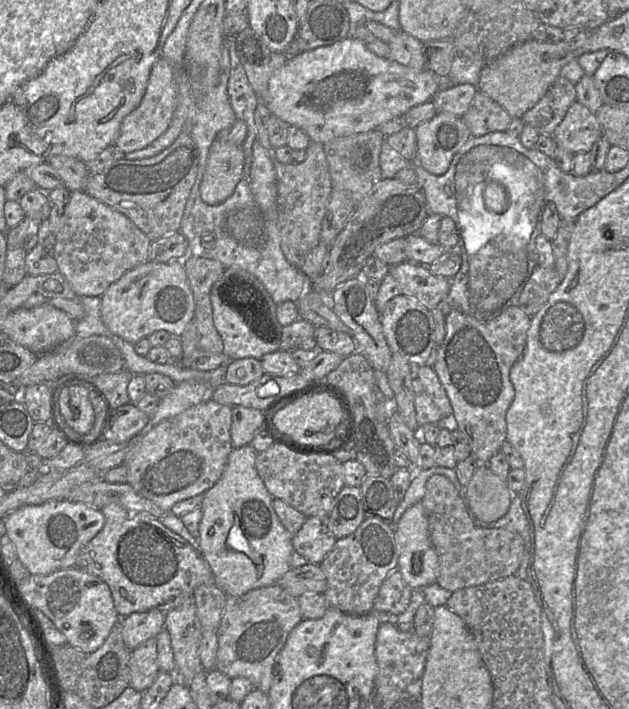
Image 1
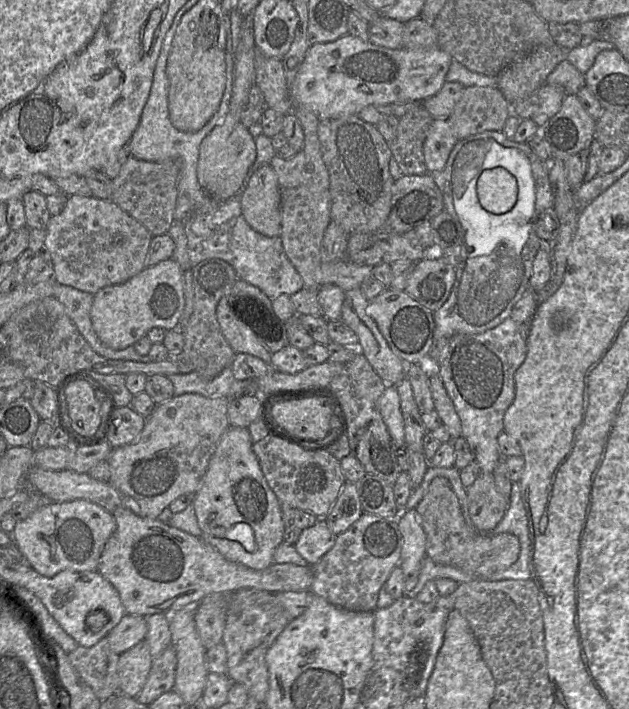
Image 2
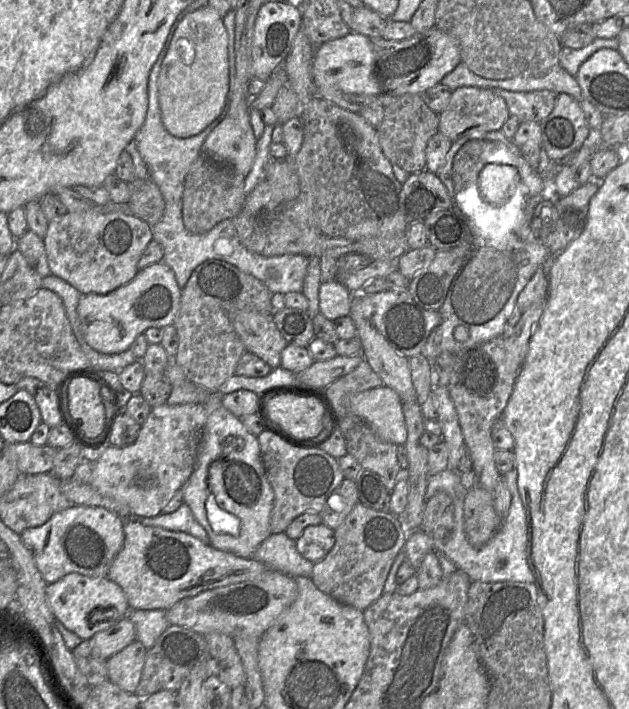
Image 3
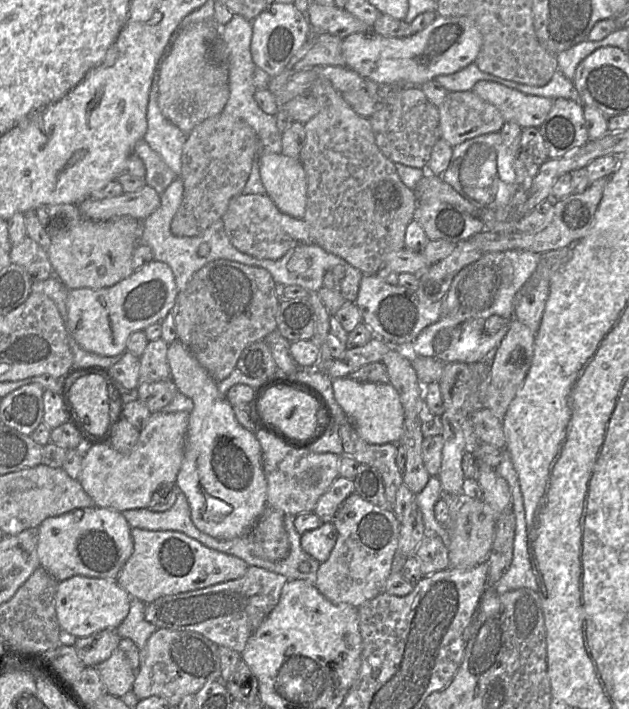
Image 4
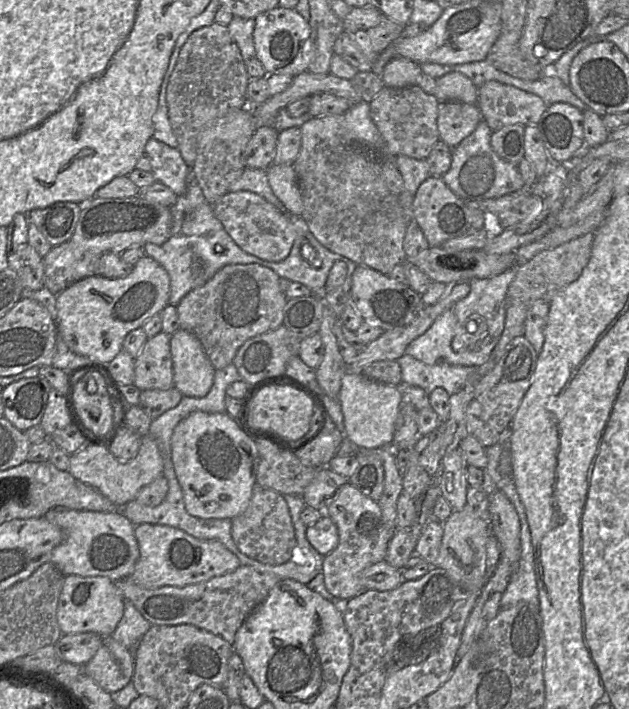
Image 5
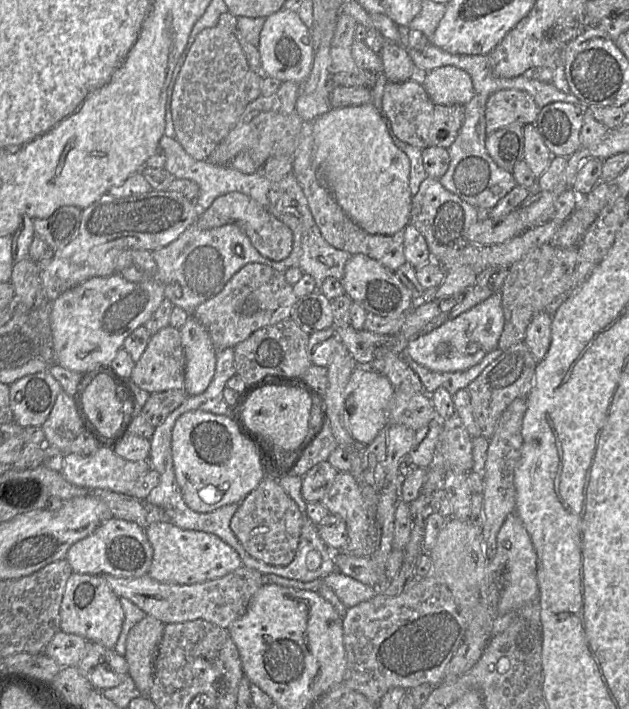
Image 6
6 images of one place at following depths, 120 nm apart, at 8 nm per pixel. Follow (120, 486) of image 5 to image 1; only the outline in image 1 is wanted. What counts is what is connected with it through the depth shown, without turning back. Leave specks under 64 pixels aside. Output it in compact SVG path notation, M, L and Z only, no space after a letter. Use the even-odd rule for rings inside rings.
M208 399L138 434L139 442L122 464L127 468L127 483L164 512L179 501L203 495L220 479L233 449L231 409Z

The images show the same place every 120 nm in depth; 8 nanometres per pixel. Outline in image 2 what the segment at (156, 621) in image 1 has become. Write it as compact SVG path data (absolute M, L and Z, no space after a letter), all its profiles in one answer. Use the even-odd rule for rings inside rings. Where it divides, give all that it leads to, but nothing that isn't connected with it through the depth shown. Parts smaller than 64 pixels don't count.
M126 613L107 634L110 648L120 655L144 640L147 631L146 617Z

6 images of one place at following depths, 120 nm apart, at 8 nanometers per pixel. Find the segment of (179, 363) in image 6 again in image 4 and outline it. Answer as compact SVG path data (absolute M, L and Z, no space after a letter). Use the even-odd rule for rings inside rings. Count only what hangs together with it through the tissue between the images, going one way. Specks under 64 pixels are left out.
M160 337L149 341L140 359L140 382L158 382L171 378L167 360L169 345Z

